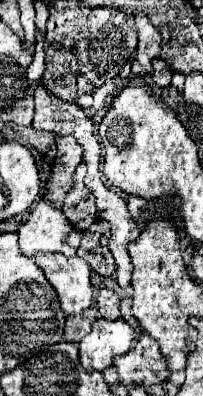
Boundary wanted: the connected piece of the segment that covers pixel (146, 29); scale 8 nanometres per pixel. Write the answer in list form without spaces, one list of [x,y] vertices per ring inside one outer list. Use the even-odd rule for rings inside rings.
[[[135,16],[137,32],[139,32],[139,46],[137,46],[137,56],[135,60],[151,74],[151,60],[159,56],[159,44],[161,36],[153,24],[149,24],[147,16]]]

